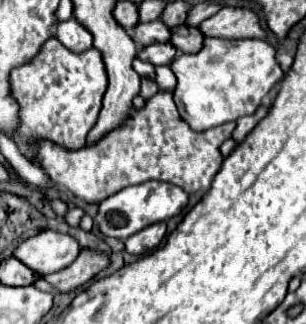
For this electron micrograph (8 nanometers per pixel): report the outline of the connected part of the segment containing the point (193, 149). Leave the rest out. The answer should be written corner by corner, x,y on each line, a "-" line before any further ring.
158,91
142,109
134,109
132,115
128,115
124,127
116,127
116,131
104,135
100,143
84,145
76,151
68,151
42,139
32,145
36,147
36,163
54,185
62,191
70,191
86,203
100,203
128,185
138,185
150,179
180,185
186,193
210,189
210,183
224,161
220,145
232,137
234,127
236,123
224,123
196,133
180,117
172,91

